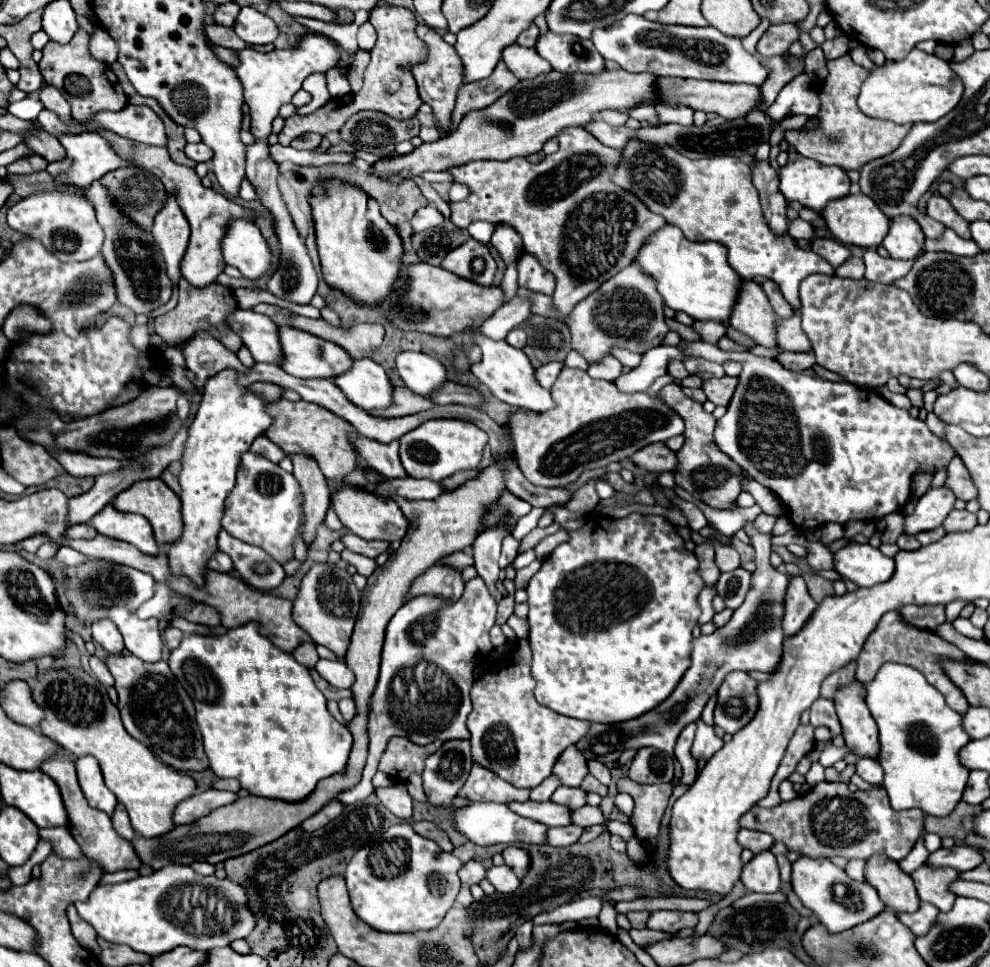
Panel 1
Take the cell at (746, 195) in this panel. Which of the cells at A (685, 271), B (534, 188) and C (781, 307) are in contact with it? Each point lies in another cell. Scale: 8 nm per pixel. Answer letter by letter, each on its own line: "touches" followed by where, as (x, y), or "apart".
A: touches (710, 242)
B: touches (632, 193)
C: touches (782, 294)

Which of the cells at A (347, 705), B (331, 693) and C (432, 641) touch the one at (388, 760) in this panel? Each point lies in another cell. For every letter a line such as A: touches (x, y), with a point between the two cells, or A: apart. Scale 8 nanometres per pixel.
A: apart
B: apart
C: touches (407, 739)

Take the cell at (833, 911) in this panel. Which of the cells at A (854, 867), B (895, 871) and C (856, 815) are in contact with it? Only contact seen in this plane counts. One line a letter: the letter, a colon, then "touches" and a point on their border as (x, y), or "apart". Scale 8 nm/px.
A: touches (851, 877)
B: touches (878, 894)
C: touches (815, 858)

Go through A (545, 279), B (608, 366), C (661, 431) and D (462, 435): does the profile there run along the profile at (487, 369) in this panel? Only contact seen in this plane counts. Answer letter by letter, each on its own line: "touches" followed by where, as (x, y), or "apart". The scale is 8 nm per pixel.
A: apart
B: apart
C: touches (541, 411)
D: apart

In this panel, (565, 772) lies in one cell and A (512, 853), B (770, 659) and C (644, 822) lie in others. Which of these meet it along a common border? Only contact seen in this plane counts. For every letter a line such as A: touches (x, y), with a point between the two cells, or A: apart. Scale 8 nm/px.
A: apart
B: touches (580, 753)
C: apart

